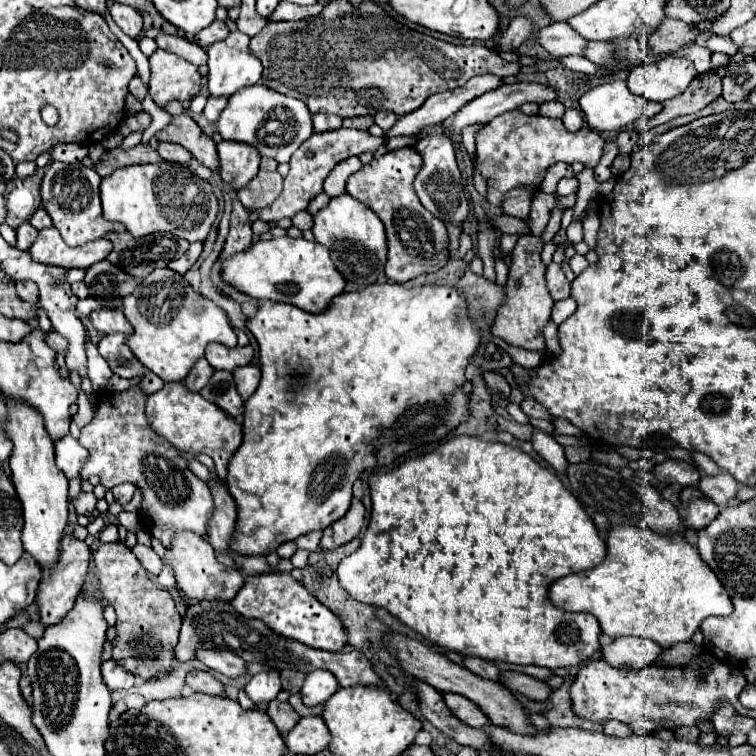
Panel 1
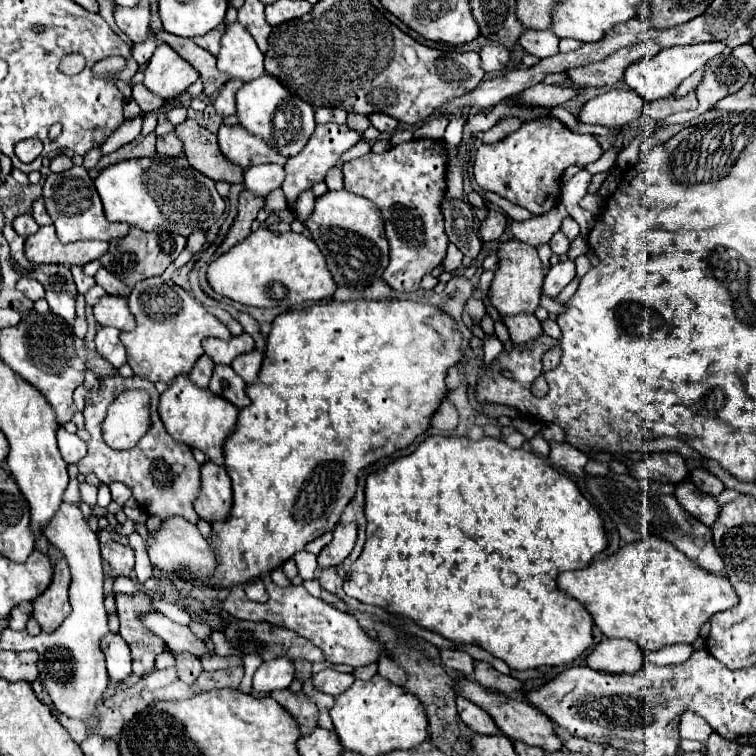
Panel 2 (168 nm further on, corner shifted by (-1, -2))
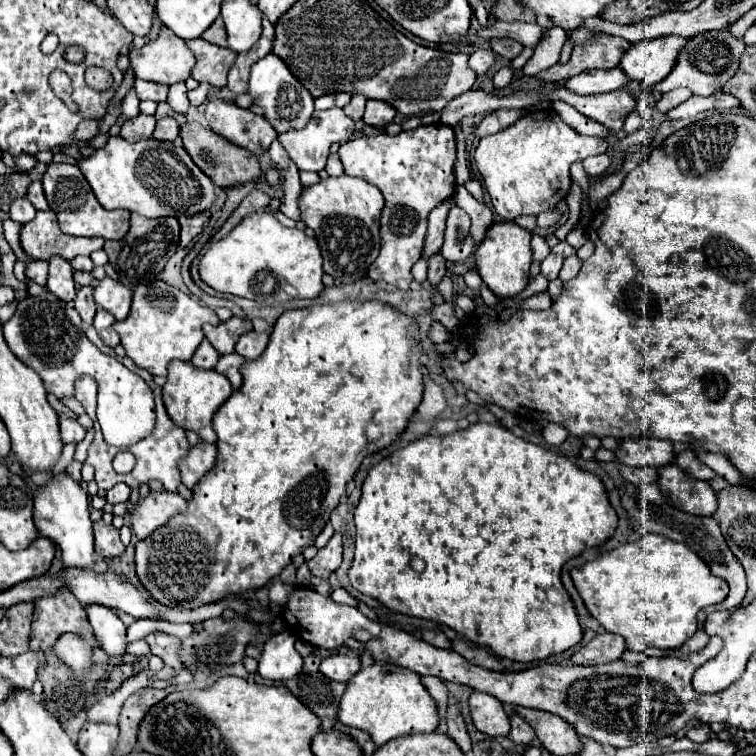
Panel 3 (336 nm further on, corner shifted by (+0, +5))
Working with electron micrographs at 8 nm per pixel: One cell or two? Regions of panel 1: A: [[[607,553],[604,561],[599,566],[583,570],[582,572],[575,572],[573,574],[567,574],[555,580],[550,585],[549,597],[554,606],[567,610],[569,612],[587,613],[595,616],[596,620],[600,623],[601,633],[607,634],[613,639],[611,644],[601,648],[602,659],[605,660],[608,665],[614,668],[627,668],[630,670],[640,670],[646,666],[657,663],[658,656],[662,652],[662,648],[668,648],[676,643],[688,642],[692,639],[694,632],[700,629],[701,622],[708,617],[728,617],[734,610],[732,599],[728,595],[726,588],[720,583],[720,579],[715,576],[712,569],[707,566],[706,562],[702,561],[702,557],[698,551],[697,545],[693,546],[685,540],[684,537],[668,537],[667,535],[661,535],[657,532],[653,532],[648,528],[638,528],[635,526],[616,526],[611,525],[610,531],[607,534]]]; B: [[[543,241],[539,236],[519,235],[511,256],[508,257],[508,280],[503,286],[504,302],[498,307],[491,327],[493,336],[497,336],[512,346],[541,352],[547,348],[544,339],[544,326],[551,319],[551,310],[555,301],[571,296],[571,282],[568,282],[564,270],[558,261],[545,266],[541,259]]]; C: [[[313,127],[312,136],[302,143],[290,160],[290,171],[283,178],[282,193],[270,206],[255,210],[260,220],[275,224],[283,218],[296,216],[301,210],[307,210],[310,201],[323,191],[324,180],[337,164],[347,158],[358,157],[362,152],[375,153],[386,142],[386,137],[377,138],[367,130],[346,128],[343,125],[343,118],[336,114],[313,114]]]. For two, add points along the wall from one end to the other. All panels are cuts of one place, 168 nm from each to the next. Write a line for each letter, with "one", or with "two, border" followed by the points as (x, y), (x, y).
A: two, border (613, 639), (620, 636), (636, 635), (655, 641), (661, 648)
B: two, border (547, 266), (544, 271), (544, 281), (549, 295), (555, 300)
C: two, border (343, 125), (326, 131), (314, 132)

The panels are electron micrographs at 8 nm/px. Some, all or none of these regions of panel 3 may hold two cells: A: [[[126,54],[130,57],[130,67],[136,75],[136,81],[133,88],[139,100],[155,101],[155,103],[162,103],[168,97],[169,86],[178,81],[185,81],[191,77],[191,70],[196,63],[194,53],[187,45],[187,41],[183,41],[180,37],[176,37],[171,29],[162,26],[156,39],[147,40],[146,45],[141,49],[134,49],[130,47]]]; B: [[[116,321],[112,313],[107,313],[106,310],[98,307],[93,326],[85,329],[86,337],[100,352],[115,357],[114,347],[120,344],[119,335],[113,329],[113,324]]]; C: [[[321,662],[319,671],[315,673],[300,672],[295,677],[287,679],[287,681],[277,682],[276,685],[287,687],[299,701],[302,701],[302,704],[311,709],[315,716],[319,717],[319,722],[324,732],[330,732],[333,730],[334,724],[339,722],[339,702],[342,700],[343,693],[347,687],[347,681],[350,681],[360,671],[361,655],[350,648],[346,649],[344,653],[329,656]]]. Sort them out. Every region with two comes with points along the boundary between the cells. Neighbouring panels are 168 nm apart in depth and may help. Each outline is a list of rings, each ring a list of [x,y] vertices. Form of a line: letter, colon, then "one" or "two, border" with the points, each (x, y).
A: two, border (136, 79), (141, 78), (168, 86)
B: two, border (93, 325), (99, 338), (106, 345), (113, 348)
C: two, border (319, 671), (331, 680), (346, 683)

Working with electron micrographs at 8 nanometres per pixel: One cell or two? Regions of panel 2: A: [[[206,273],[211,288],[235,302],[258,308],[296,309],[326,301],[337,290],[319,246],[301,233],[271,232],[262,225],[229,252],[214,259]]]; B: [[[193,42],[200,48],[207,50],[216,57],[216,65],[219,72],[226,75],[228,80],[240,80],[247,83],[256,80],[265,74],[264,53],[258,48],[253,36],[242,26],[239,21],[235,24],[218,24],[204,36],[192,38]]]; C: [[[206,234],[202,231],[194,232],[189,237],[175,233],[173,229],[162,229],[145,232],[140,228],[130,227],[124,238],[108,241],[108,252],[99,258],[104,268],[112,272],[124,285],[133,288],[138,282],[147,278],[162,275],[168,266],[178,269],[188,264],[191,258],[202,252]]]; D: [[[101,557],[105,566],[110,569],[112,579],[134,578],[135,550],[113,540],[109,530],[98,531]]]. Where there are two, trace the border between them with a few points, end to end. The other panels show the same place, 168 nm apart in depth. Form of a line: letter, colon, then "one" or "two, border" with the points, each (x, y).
A: one
B: two, border (227, 25), (219, 40), (219, 51), (216, 56)
C: two, border (187, 237), (186, 244), (171, 262), (172, 264)
D: one

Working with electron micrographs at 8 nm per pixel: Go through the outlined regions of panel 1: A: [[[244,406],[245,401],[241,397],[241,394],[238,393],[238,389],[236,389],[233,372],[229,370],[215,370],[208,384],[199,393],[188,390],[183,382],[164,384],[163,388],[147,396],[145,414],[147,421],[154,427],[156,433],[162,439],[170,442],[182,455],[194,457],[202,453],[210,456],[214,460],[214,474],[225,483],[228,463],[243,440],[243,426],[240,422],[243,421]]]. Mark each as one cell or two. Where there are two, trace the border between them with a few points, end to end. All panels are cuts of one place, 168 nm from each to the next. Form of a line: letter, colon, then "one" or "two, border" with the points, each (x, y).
A: two, border (198, 393), (221, 407), (239, 422)

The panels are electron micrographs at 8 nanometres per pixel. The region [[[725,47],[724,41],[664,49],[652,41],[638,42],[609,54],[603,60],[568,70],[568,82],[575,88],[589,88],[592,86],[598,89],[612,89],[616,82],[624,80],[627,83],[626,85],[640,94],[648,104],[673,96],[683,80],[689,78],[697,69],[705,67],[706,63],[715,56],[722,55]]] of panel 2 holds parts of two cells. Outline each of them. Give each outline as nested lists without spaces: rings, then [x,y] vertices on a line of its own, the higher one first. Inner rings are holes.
[[[652,41],[631,44],[613,52],[613,54],[609,54],[603,60],[568,70],[568,82],[575,88],[592,86],[598,89],[612,89],[616,82],[624,80],[624,72],[629,65],[639,62],[643,58],[655,56],[661,50],[664,50],[663,47]]]
[[[719,41],[664,48],[655,56],[643,58],[629,65],[624,72],[624,81],[631,90],[640,94],[647,104],[669,98],[675,94],[683,80],[689,78],[697,69],[705,67],[706,63],[715,56],[722,55],[725,47],[724,41]]]

